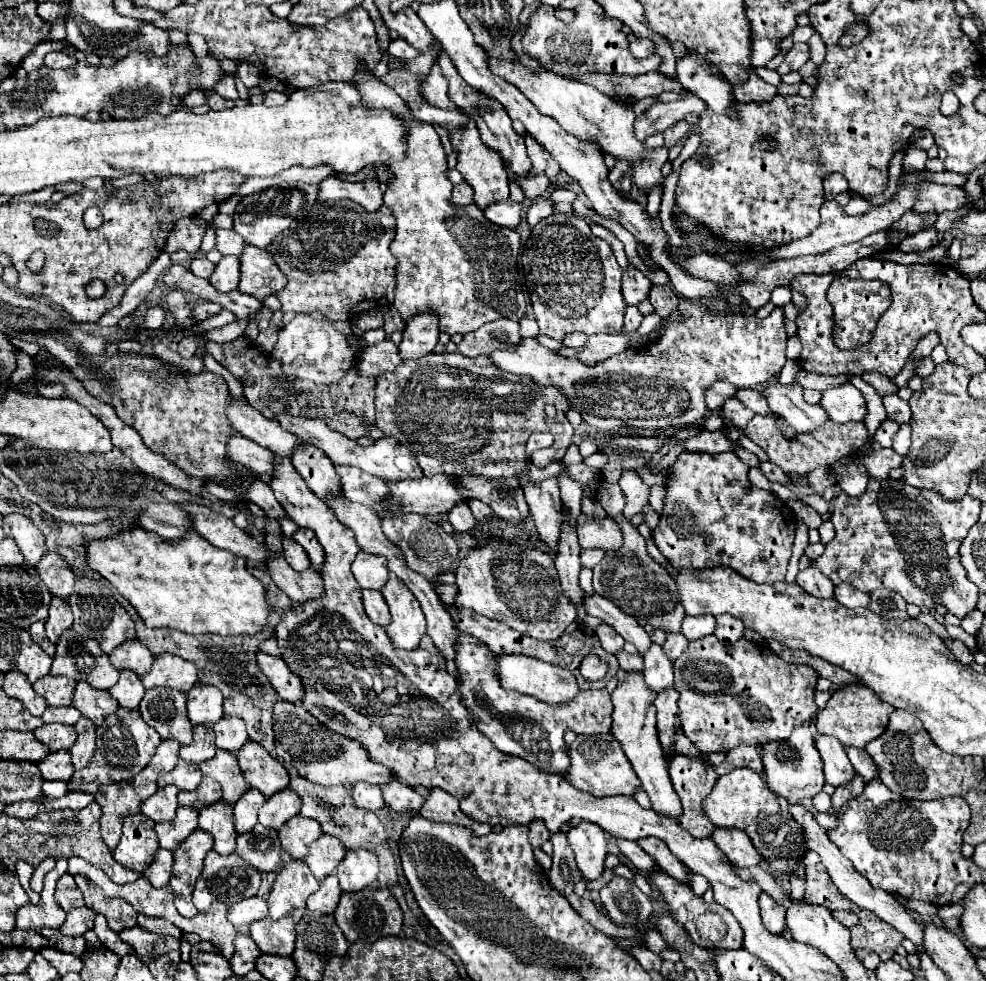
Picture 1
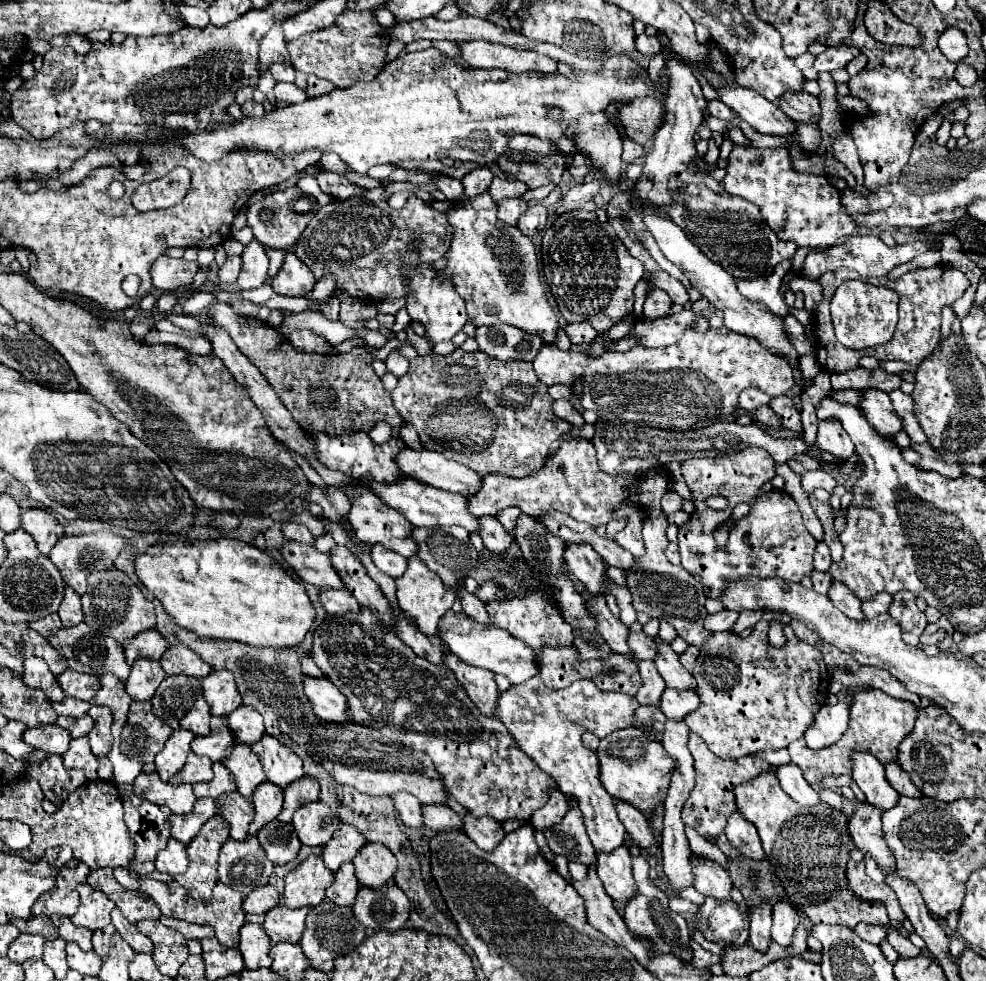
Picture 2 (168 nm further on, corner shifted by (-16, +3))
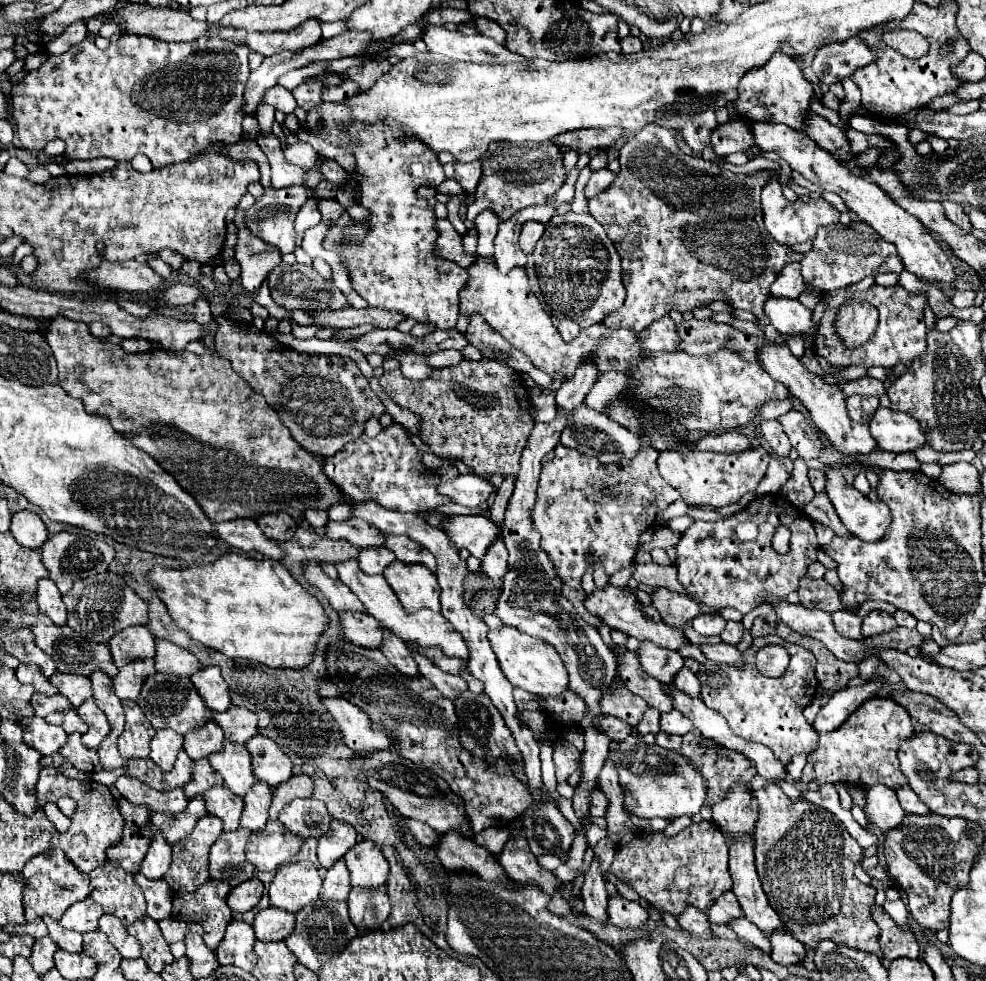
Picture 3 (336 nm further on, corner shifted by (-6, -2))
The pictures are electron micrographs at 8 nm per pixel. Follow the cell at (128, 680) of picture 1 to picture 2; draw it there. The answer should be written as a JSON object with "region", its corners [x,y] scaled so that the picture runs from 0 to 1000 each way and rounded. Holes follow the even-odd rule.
{"region":[[[138,672],[134,678],[132,690],[128,692],[128,706],[138,715],[150,715],[154,713],[156,704],[168,690],[164,678],[156,672]]]}

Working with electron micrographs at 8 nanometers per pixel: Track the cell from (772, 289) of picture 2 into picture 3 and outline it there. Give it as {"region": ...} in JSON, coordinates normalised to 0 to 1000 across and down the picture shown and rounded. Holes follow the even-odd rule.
{"region":[[[779,302],[775,310],[775,320],[779,328],[785,330],[785,334],[791,336],[793,340],[813,340],[813,338],[826,340],[828,338],[828,334],[822,328],[824,316],[813,312],[809,306]]]}

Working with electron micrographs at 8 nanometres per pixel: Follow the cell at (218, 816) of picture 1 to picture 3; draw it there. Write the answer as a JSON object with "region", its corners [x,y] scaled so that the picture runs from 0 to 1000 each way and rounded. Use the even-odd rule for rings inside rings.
{"region":[[[217,801],[209,807],[207,815],[209,815],[209,826],[227,838],[227,848],[235,848],[241,844],[243,830],[247,824],[243,811],[235,809],[227,801]]]}

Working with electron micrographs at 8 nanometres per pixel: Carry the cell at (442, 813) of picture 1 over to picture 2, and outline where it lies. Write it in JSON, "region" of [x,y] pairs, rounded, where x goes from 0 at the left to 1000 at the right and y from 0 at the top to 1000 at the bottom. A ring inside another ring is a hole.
{"region":[[[477,829],[471,833],[471,849],[489,865],[489,867],[501,867],[507,857],[511,855],[511,845],[503,835],[483,835]]]}

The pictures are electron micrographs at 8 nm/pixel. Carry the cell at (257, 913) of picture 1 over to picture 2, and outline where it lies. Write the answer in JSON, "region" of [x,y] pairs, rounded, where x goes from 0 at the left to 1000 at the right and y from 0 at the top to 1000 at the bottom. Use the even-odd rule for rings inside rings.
{"region":[[[268,902],[258,906],[245,920],[247,931],[272,931],[276,925],[280,925],[284,918],[284,912],[278,902]]]}

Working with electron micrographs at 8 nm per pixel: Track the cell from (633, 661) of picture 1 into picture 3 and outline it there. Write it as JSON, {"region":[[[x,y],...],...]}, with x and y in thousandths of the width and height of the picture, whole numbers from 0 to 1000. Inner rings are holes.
{"region":[[[657,722],[645,744],[649,748],[657,748],[657,746],[663,746],[665,748],[667,746],[667,730],[669,730],[669,726],[665,722]]]}

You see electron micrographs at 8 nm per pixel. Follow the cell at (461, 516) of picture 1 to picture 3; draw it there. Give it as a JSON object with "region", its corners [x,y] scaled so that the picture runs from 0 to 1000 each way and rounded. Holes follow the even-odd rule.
{"region":[[[505,546],[505,550],[501,550],[501,555],[497,555],[497,559],[493,561],[487,581],[499,591],[507,591],[515,583],[515,563],[509,546]]]}

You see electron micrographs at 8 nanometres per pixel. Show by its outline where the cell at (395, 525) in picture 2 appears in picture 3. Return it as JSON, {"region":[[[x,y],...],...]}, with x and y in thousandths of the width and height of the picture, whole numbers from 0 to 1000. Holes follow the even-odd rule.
{"region":[[[391,546],[389,559],[396,559],[402,563],[402,569],[412,575],[430,575],[438,583],[442,581],[442,569],[436,565],[434,559],[428,559],[428,555],[422,555],[414,546]]]}

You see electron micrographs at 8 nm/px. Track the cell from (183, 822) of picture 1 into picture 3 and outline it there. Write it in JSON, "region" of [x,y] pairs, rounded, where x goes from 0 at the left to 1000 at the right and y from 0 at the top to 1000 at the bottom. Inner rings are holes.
{"region":[[[199,811],[191,818],[189,826],[183,830],[154,830],[154,840],[164,848],[170,860],[176,860],[189,852],[193,852],[197,840],[209,832],[205,811]]]}

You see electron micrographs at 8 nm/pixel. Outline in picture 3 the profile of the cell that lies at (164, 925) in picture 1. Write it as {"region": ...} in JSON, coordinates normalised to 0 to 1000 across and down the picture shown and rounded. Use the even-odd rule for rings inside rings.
{"region":[[[168,936],[168,938],[162,938],[160,940],[168,960],[181,960],[181,958],[187,958],[187,954],[191,950],[201,950],[205,952],[205,944],[203,942],[197,942],[197,940],[185,940],[185,938],[176,938],[176,936]]]}

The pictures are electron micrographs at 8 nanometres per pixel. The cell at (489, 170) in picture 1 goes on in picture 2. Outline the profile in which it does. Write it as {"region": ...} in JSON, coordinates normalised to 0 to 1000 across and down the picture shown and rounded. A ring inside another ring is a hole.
{"region":[[[509,203],[505,205],[505,223],[511,229],[523,229],[525,221],[535,213],[529,203]]]}

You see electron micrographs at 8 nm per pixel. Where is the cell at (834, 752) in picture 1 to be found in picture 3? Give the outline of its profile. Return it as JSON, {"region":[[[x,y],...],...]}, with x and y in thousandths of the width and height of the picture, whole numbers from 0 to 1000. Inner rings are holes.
{"region":[[[886,799],[882,803],[876,803],[876,809],[878,809],[876,828],[884,840],[888,840],[895,848],[901,848],[913,840],[919,828],[915,826],[905,803]]]}

